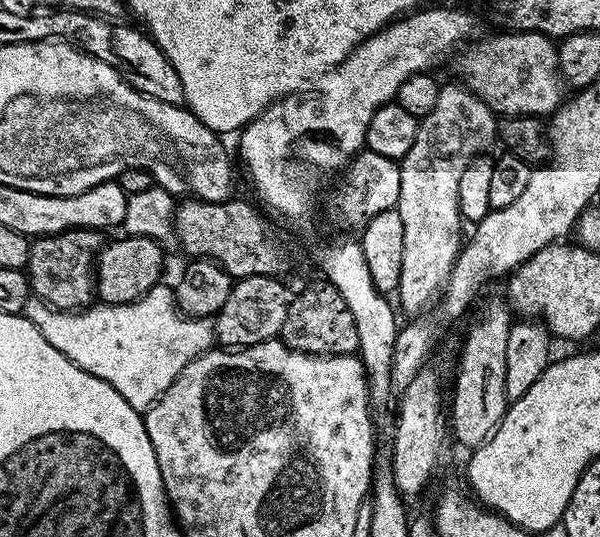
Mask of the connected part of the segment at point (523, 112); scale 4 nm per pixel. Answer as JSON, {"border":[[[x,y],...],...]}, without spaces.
{"border":[[[498,32],[491,38],[479,37],[457,51],[459,79],[464,80],[477,98],[484,100],[488,108],[498,116],[550,116],[564,101],[564,83],[558,67],[558,48],[544,34],[529,32]]]}

